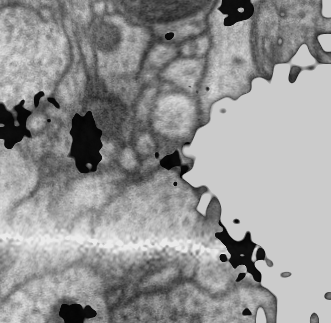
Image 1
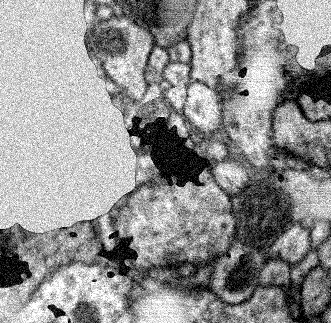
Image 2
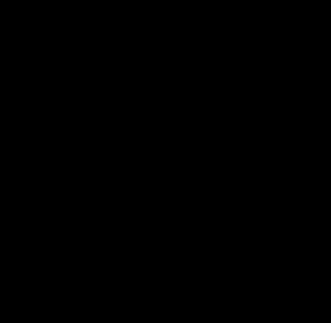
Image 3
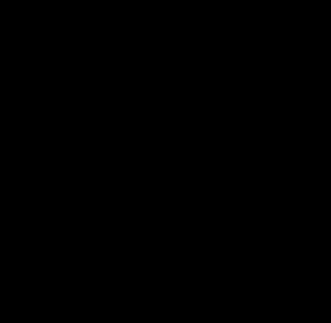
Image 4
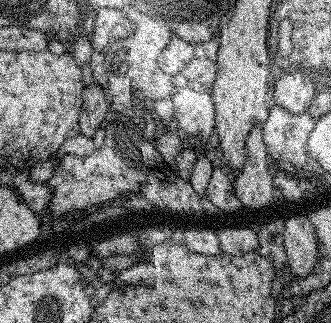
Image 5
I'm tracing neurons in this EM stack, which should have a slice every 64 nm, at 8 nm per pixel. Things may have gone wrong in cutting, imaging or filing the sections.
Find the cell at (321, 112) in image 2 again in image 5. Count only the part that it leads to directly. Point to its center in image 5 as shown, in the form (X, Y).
(295, 91)

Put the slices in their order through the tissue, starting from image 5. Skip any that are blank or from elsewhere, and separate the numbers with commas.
5, 1, 2

